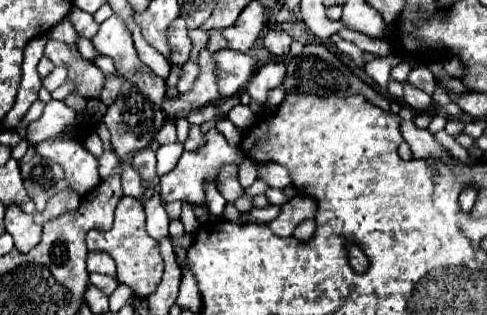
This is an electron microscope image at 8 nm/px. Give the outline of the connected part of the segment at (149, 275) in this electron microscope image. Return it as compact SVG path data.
M121 197L117 203L117 209L115 209L113 227L109 231L89 231L87 249L89 251L101 249L101 251L107 251L109 255L113 255L113 259L117 263L119 283L127 283L135 291L135 297L139 297L139 299L145 299L147 295L151 295L151 291L155 291L161 281L164 263L159 243L151 239L145 231L145 211L143 211L143 205L139 199Z

